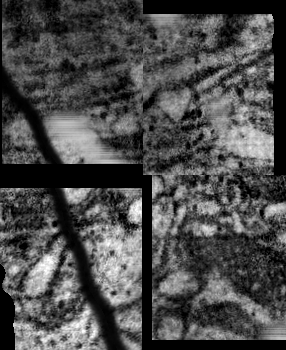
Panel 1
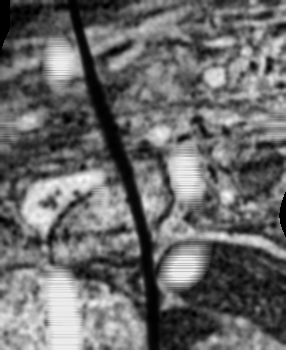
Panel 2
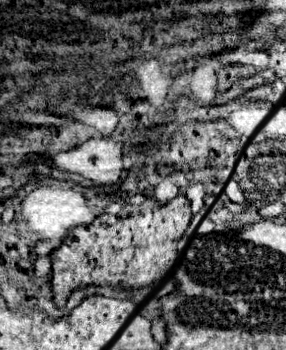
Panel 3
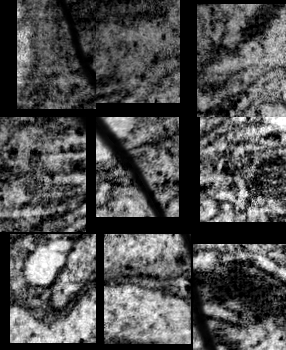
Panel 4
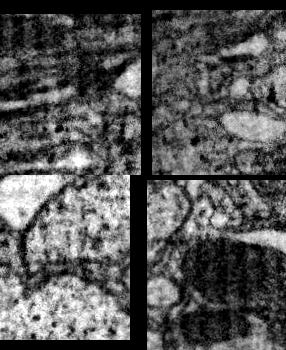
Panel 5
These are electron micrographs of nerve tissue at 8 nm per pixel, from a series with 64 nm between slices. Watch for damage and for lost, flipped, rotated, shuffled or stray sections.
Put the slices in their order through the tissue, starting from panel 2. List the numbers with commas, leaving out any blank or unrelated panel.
2, 5, 3, 1, 4

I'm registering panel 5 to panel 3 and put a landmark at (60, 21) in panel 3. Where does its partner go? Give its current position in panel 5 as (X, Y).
(49, 29)

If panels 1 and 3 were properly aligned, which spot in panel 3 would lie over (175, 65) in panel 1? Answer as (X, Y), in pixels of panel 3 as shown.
(202, 53)

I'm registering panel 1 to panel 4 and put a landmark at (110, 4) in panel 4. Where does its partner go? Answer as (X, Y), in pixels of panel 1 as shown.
(116, 11)

